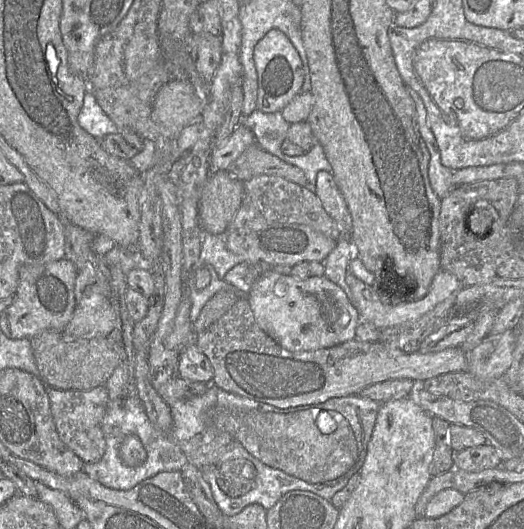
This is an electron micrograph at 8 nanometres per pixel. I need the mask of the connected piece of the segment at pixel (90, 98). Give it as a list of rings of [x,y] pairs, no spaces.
[[[87,91],[78,115],[78,124],[91,136],[101,139],[107,134],[120,131],[98,104],[94,93]]]

